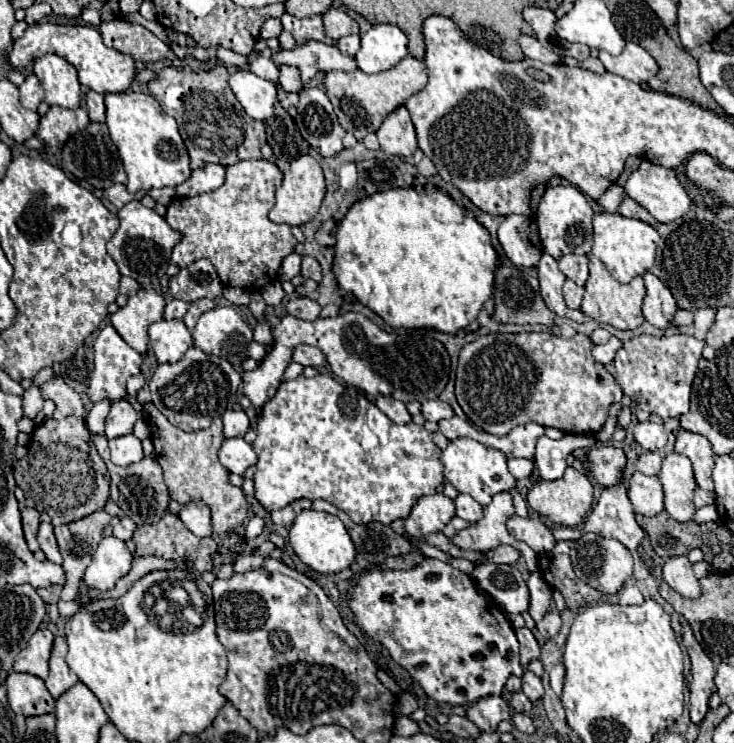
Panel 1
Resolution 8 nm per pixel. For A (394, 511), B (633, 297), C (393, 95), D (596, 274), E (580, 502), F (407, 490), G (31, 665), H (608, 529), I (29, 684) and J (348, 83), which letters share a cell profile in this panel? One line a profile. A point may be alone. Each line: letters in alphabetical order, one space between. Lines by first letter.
A F
B D
C J
E
G
H
I

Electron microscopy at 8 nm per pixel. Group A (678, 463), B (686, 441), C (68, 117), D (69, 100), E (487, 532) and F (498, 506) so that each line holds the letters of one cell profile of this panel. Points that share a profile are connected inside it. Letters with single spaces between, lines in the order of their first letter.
A
B
C
D
E F

